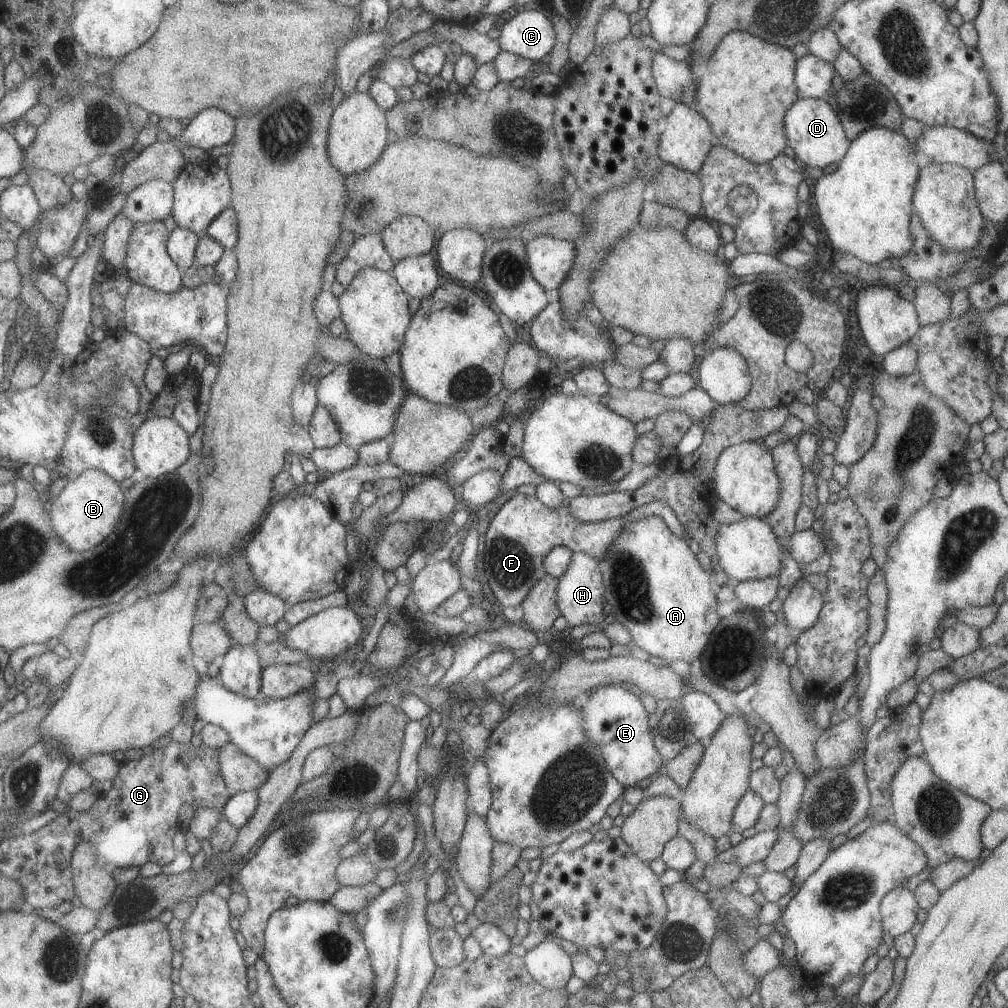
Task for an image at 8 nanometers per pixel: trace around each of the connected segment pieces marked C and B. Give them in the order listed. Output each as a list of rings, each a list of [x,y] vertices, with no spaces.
[[[525,10],[504,22],[497,39],[501,50],[539,62],[555,44],[553,21],[535,10]]]
[[[87,469],[64,485],[56,497],[46,498],[50,523],[55,534],[71,550],[88,551],[97,546],[119,522],[125,497],[119,483],[97,469]]]

